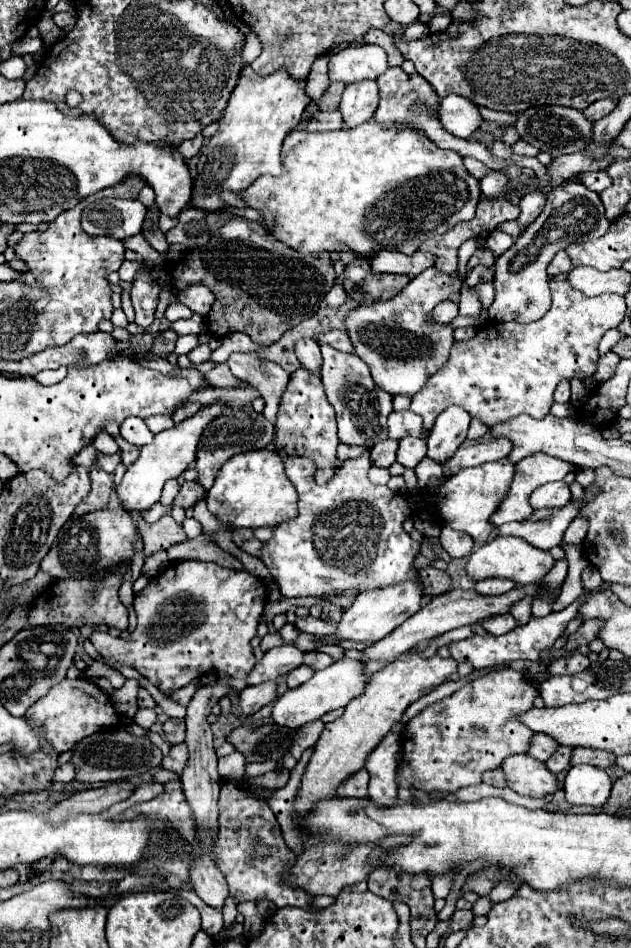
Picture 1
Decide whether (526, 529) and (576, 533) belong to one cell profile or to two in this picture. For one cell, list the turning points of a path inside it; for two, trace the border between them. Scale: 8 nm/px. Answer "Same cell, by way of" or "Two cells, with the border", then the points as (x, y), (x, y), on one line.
Two cells, with the border (563, 542), (563, 536), (568, 525), (579, 516)

